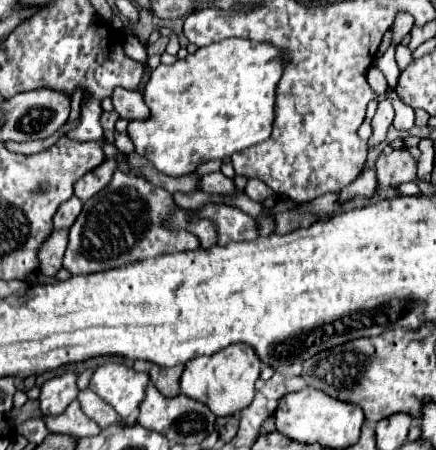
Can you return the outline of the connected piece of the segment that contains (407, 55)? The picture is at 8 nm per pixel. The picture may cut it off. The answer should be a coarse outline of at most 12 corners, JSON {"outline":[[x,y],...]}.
{"outline":[[403,44],[397,46],[395,58],[399,70],[413,60],[411,50]]}

